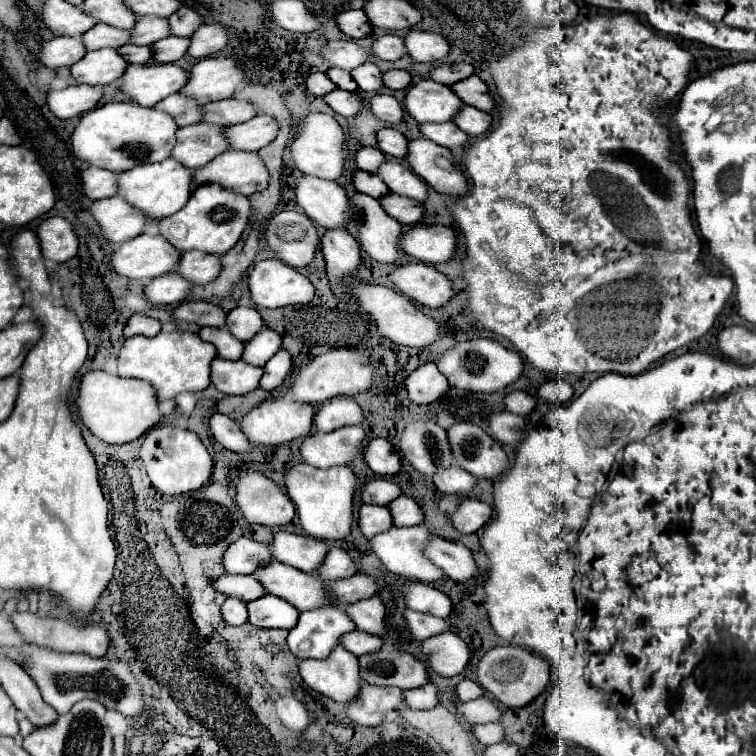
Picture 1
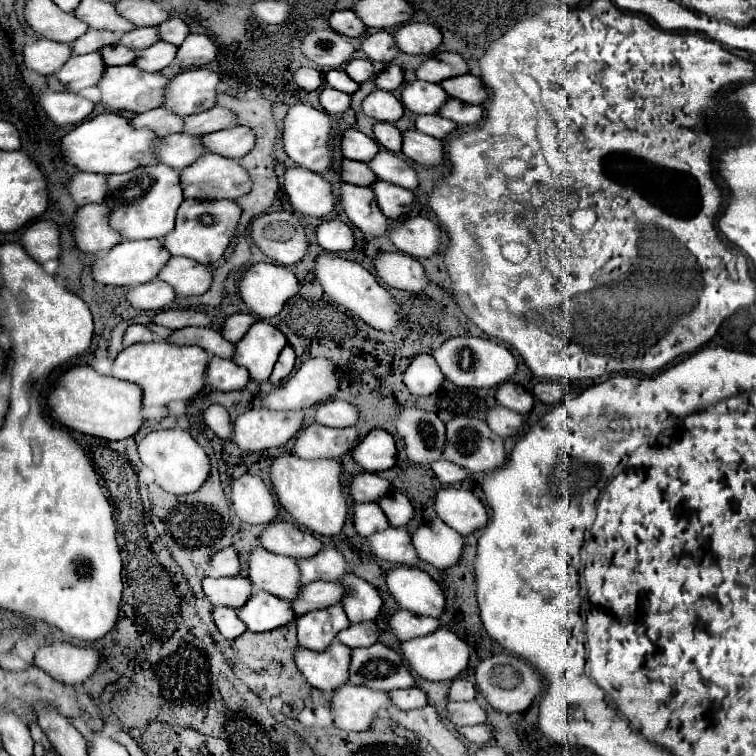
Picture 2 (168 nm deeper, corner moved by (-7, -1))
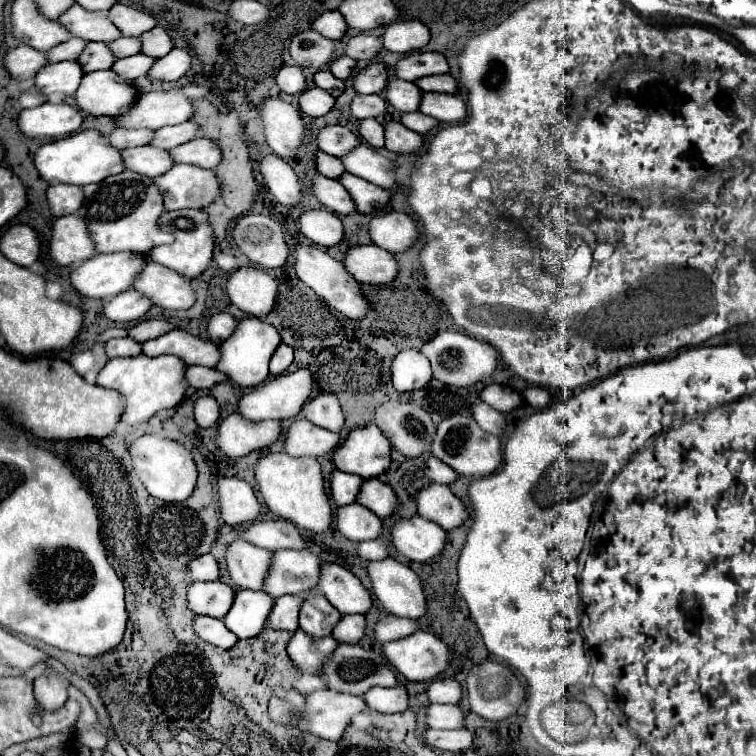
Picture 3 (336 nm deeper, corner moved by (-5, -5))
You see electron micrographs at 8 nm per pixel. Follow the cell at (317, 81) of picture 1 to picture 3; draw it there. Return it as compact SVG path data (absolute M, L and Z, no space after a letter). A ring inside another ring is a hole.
M284 66L276 76L276 84L286 94L302 94L306 90L306 76L300 66Z

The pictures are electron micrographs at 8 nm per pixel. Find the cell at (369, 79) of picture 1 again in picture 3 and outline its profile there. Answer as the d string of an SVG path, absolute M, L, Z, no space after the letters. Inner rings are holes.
M342 56L342 58L338 58L338 60L334 60L330 64L330 72L340 80L348 80L352 76L352 72L354 72L354 66L356 66L356 62L352 58Z

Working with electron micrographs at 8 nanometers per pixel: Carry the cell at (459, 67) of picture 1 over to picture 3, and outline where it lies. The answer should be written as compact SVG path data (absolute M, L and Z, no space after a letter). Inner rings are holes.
M416 52L402 58L396 66L396 76L408 82L416 82L418 78L446 74L446 72L450 72L450 66L444 54L440 52Z

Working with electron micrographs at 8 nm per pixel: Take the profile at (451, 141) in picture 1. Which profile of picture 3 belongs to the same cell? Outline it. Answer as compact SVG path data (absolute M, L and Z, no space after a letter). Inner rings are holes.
M410 112L410 114L402 114L402 124L418 134L428 134L438 126L438 120L422 114L422 112Z

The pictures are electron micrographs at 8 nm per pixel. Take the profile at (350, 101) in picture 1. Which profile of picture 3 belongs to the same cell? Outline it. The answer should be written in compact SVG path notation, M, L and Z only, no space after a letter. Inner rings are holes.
M308 88L300 94L300 110L308 116L324 116L334 108L336 100L322 88Z

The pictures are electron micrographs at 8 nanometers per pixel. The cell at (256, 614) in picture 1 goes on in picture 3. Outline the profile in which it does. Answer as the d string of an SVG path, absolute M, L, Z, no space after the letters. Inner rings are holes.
M240 590L230 612L222 620L238 638L254 638L264 630L272 606L274 598L266 596L266 592Z

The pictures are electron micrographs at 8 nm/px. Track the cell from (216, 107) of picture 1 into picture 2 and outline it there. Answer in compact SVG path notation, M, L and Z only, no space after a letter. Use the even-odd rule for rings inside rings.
M214 106L210 110L206 110L206 112L186 116L182 132L188 134L188 136L204 136L204 134L210 134L210 132L230 128L234 124L236 124L236 118L232 116L232 112L228 112L228 110L220 108L220 106Z

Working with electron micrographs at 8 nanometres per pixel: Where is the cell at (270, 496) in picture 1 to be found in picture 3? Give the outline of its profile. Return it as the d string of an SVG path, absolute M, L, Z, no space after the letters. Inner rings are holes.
M220 478L218 496L220 496L220 516L230 526L250 524L258 520L262 512L256 492L246 480Z

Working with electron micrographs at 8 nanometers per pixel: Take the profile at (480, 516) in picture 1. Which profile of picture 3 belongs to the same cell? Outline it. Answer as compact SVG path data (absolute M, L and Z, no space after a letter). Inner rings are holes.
M430 484L422 488L416 496L416 504L418 514L422 514L426 520L438 522L438 526L442 526L446 532L460 528L468 520L468 508L444 484Z

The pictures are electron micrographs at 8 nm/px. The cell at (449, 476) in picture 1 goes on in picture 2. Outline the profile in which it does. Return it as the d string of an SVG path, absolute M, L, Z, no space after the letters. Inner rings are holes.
M436 460L432 462L432 472L438 478L440 484L444 486L452 486L452 484L460 484L466 480L468 472L464 472L464 468L460 468L458 464L446 462L446 460Z

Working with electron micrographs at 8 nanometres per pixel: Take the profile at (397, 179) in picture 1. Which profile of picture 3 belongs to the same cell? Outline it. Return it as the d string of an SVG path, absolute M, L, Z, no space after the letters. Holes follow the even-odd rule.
M360 144L354 148L350 154L342 156L346 172L364 178L376 186L382 188L394 188L396 186L396 176L394 176L394 166L388 158L378 154L372 146Z

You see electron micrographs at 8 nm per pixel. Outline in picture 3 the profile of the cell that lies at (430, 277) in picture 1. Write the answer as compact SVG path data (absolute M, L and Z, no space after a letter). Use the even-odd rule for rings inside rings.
M376 244L350 248L344 256L344 266L358 282L372 286L390 284L400 270L394 254Z

